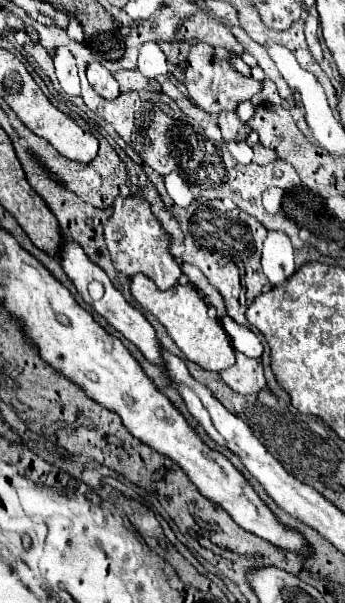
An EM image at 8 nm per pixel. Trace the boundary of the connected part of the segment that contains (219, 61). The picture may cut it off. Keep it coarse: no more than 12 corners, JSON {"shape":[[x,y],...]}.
{"shape":[[212,45],[186,61],[186,89],[212,115],[234,111],[262,87]]}

